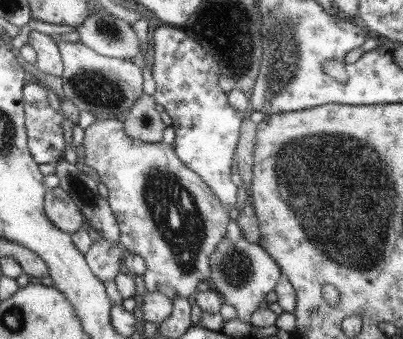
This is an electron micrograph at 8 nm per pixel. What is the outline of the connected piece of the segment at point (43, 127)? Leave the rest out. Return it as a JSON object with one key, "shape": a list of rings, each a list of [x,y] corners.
{"shape":[[[34,82],[25,84],[25,128],[31,159],[37,164],[56,163],[66,148],[61,116],[47,102],[47,94]]]}

